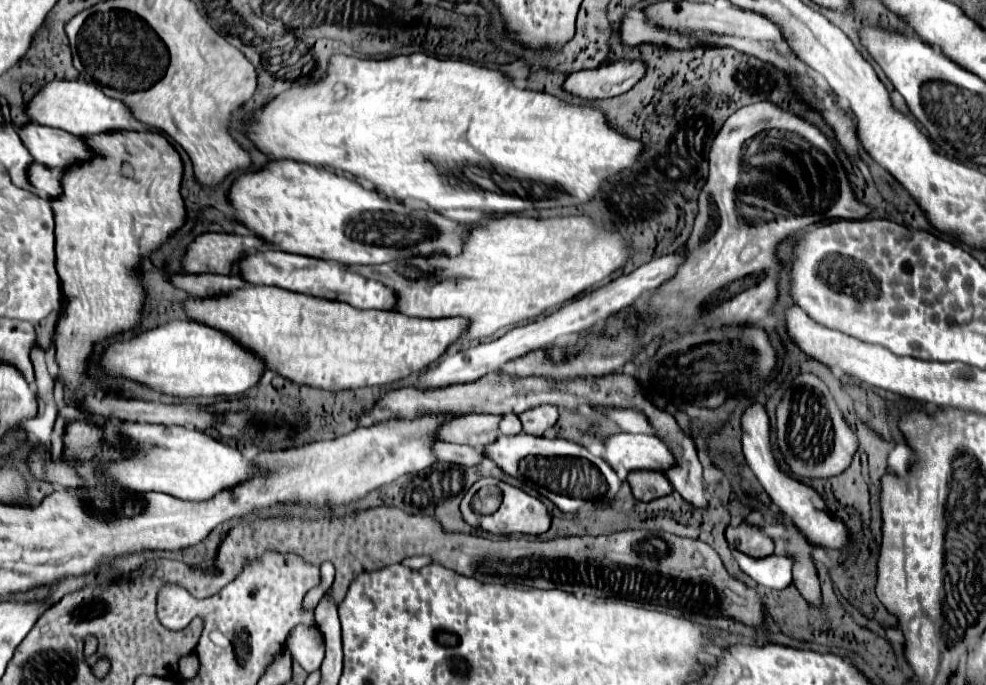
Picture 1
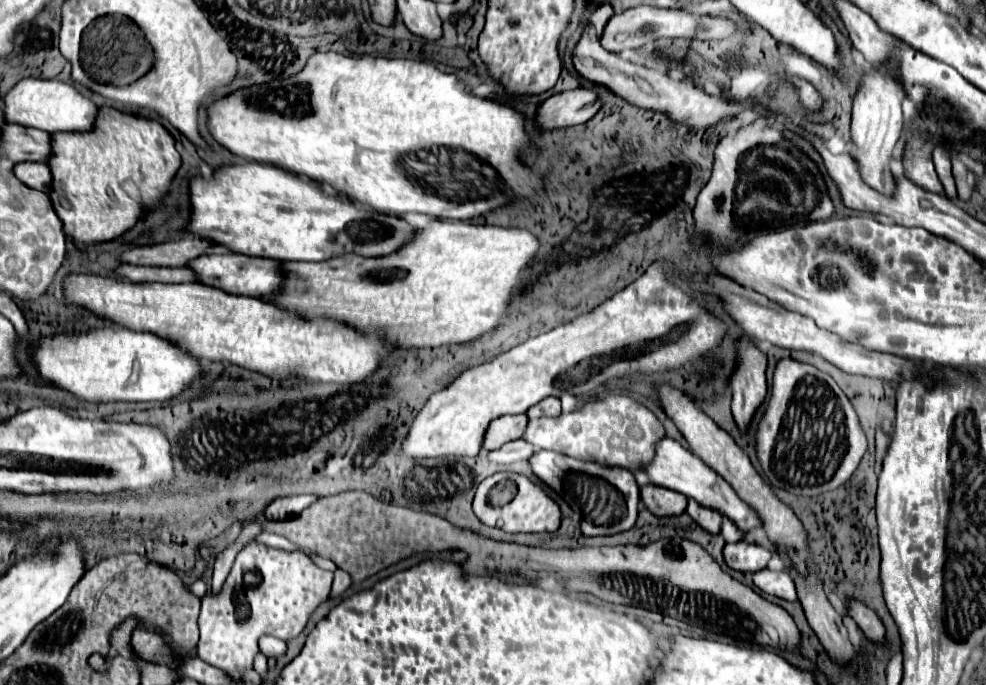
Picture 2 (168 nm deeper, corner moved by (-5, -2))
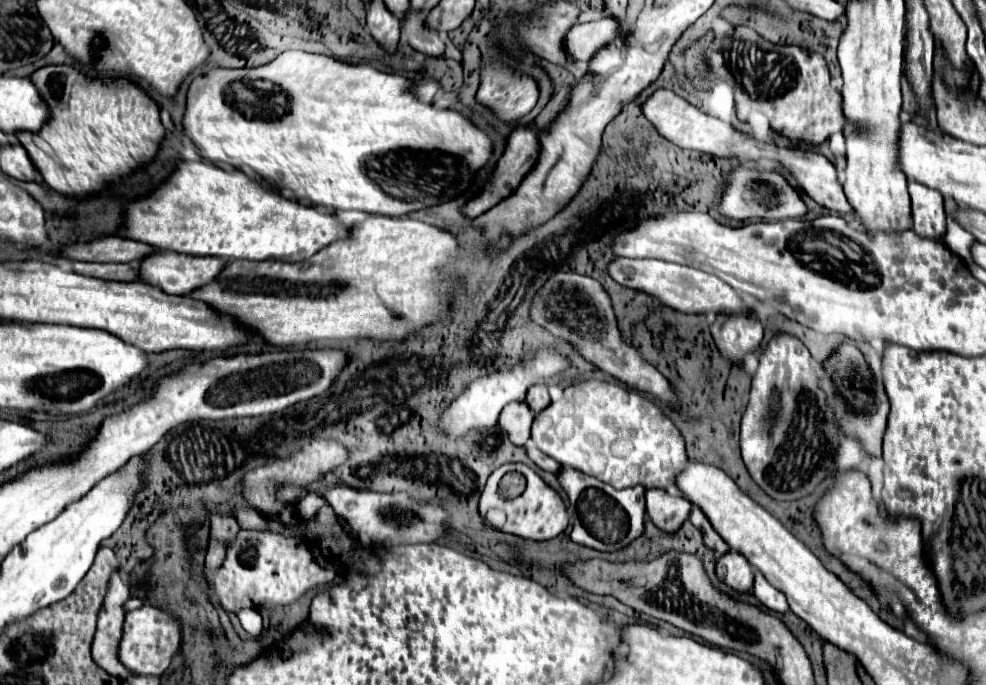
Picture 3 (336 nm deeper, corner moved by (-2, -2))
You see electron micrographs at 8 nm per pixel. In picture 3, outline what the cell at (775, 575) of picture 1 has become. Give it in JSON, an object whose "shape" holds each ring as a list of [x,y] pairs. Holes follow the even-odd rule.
{"shape":[[[753,571],[755,575],[755,585],[753,585],[753,595],[771,611],[779,611],[779,613],[785,613],[789,609],[787,605],[787,599],[781,591],[777,591],[767,579],[765,575],[761,575],[761,571]]]}

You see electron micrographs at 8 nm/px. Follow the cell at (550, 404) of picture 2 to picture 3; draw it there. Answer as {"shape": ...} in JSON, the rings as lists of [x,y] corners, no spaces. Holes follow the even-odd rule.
{"shape":[[[533,385],[529,391],[527,391],[527,405],[533,409],[533,411],[541,411],[549,405],[549,393],[547,393],[547,387],[545,385]]]}

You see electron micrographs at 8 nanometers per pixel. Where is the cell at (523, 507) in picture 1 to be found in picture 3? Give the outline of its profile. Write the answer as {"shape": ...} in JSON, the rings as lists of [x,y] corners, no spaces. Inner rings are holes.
{"shape":[[[507,463],[503,467],[499,467],[497,471],[491,473],[489,481],[487,481],[487,487],[481,495],[481,501],[479,501],[479,511],[481,511],[481,517],[487,515],[489,509],[499,509],[507,515],[501,531],[505,533],[513,533],[513,535],[519,535],[519,537],[525,537],[525,539],[533,539],[533,541],[547,541],[547,539],[553,539],[557,537],[561,531],[565,531],[565,527],[569,525],[569,515],[567,515],[567,509],[565,509],[565,503],[563,499],[559,497],[559,493],[555,489],[551,489],[533,469],[529,469],[527,465],[523,463]],[[507,471],[519,471],[527,477],[527,489],[523,495],[519,495],[517,499],[503,499],[499,495],[499,479],[507,473]]]}

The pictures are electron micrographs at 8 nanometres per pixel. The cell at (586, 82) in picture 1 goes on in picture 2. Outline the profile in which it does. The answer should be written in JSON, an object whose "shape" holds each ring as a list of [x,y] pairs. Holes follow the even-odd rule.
{"shape":[[[578,87],[572,91],[556,93],[546,99],[538,109],[538,125],[544,129],[560,129],[568,125],[586,123],[602,107],[602,99],[594,89]]]}

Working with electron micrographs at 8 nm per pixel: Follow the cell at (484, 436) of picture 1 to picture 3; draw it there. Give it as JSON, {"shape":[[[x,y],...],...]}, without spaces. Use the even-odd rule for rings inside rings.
{"shape":[[[509,403],[509,407],[501,411],[499,425],[501,425],[501,431],[515,445],[525,445],[525,441],[529,439],[529,427],[533,423],[533,417],[535,413],[529,409],[527,403]]]}

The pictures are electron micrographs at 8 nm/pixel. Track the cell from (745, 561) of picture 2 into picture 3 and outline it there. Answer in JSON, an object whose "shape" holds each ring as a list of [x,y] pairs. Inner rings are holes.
{"shape":[[[727,553],[717,561],[717,577],[737,593],[747,593],[753,587],[753,571],[749,561],[739,553]]]}

